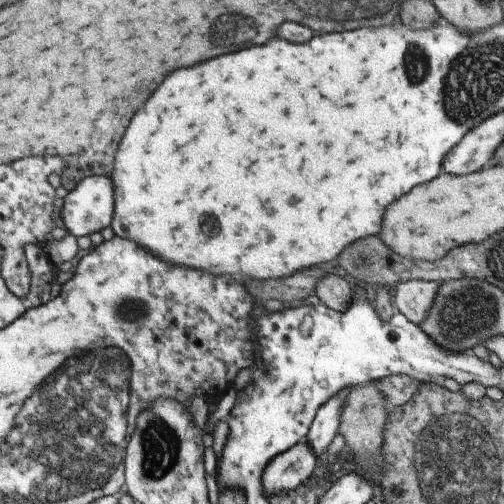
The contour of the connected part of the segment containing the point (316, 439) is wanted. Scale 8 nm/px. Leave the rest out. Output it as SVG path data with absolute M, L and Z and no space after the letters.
M347 390L334 394L328 402L320 406L314 420L312 420L306 441L314 448L319 460L324 459L328 445L340 428L340 418L342 418L346 395Z

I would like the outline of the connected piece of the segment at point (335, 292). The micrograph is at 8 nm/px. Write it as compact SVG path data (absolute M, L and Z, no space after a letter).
M328 273L326 278L316 284L315 294L330 310L344 312L352 302L354 289L349 277Z

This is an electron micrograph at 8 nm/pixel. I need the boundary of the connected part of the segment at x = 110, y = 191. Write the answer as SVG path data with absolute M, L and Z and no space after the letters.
M91 176L85 178L76 187L67 192L62 204L62 222L67 234L72 234L76 238L80 236L90 236L96 232L101 232L112 222L114 212L114 184L111 177Z

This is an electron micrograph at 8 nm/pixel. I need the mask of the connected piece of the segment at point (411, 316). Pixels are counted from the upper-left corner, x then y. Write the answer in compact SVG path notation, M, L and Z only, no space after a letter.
M412 279L399 283L393 305L410 322L422 324L440 290L440 281Z

